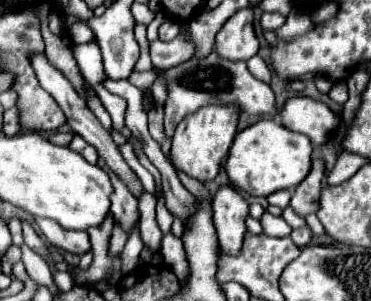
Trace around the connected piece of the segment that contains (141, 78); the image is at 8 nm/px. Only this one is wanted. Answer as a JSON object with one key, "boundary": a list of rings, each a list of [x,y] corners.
{"boundary":[[[133,71],[133,73],[129,75],[129,81],[131,81],[135,87],[139,87],[139,89],[141,89],[141,91],[147,95],[147,105],[151,107],[151,105],[153,105],[151,85],[153,85],[153,81],[155,81],[155,73],[153,73],[153,71],[143,71],[143,73]]]}

